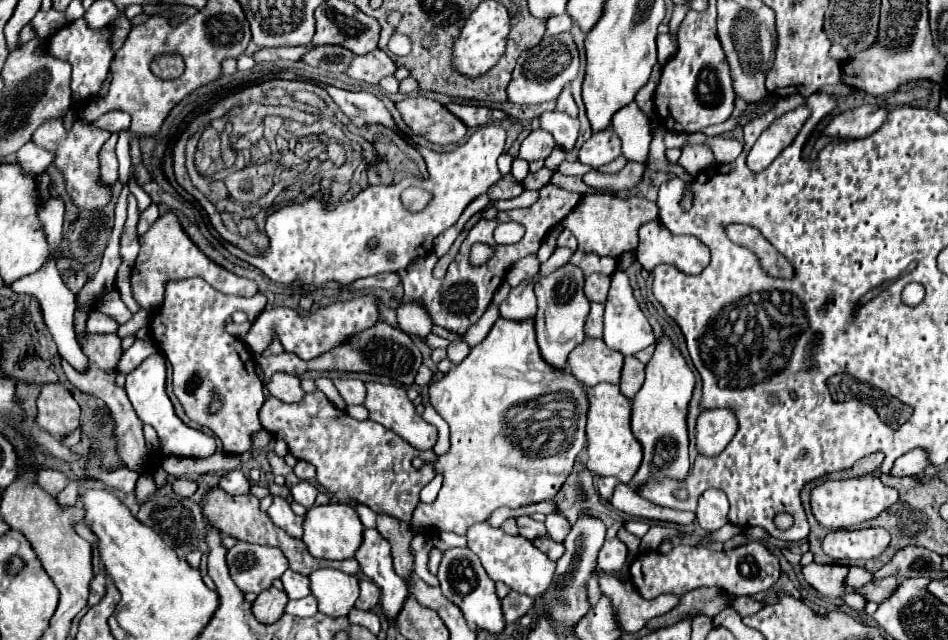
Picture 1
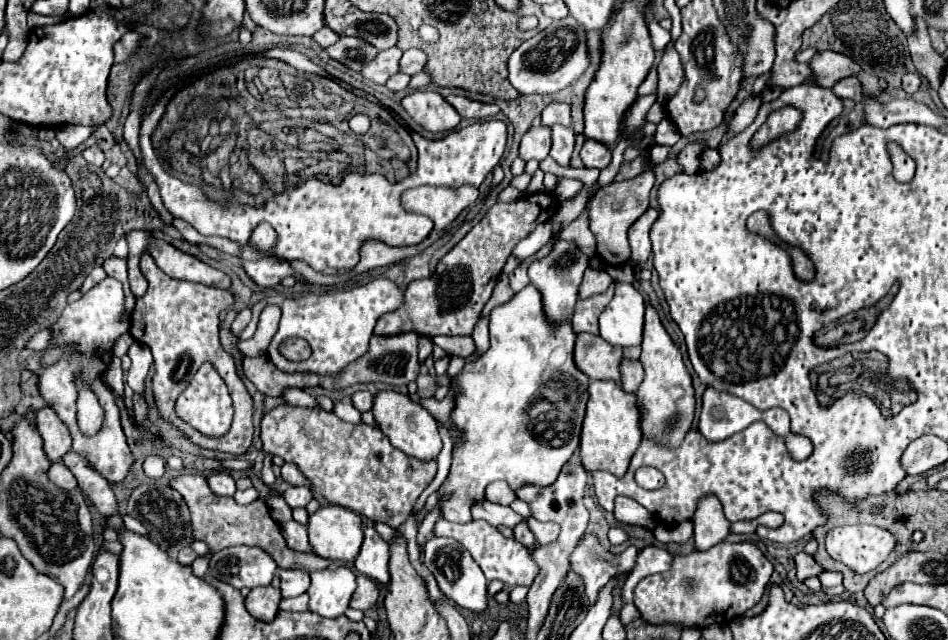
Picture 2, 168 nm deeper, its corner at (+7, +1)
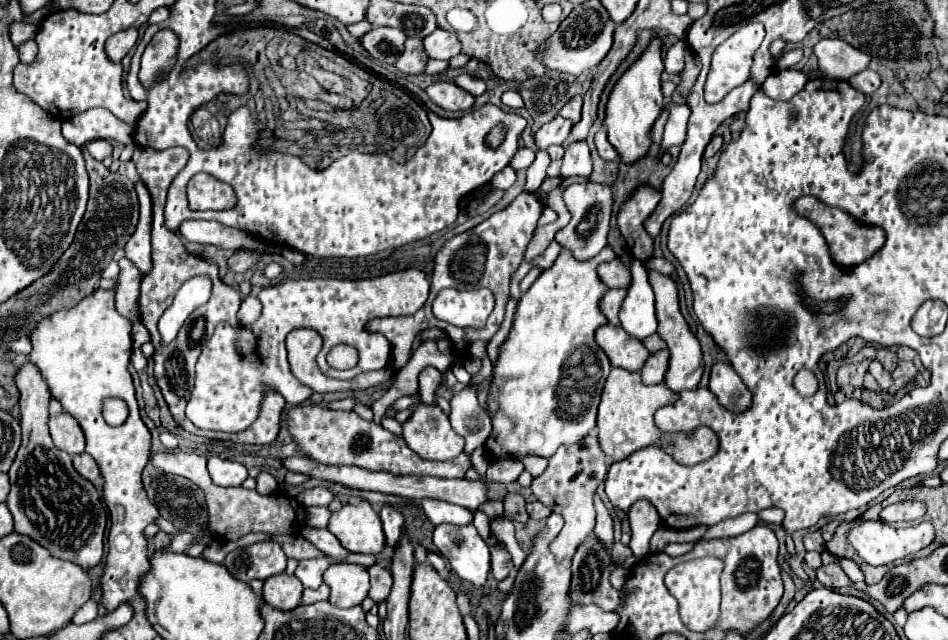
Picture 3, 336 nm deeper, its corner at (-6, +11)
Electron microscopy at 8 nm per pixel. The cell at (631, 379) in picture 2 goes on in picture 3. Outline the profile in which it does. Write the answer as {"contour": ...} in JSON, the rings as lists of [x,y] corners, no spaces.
{"contour":[[[658,350],[652,352],[644,364],[644,368],[640,370],[642,374],[642,382],[646,384],[662,384],[664,382],[664,372],[668,368],[668,350]]]}

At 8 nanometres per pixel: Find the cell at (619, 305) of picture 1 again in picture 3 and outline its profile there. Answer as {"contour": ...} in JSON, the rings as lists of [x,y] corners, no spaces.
{"contour":[[[640,260],[632,262],[632,284],[620,308],[620,324],[634,338],[646,338],[656,332],[654,292],[648,282],[648,270]]]}

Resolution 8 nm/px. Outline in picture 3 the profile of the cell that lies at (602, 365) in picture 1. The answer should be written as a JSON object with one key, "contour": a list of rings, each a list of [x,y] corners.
{"contour":[[[604,324],[596,330],[596,342],[606,352],[612,366],[626,368],[630,372],[640,370],[650,354],[638,338],[626,334],[620,326],[612,324]]]}

